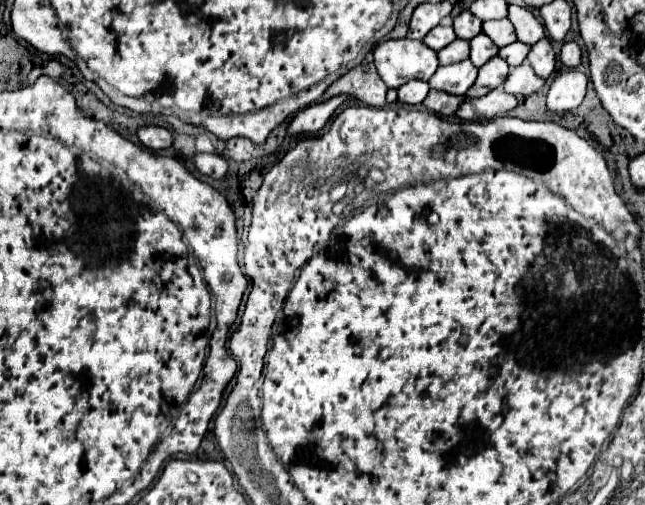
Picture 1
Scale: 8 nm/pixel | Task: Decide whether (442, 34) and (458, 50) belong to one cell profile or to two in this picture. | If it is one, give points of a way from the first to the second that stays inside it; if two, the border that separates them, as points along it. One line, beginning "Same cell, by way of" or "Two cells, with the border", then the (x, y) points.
Two cells, with the border (437, 52), (443, 50), (443, 47), (447, 47), (447, 45), (450, 45), (451, 43), (453, 43), (453, 41), (455, 41), (455, 39), (458, 38)

